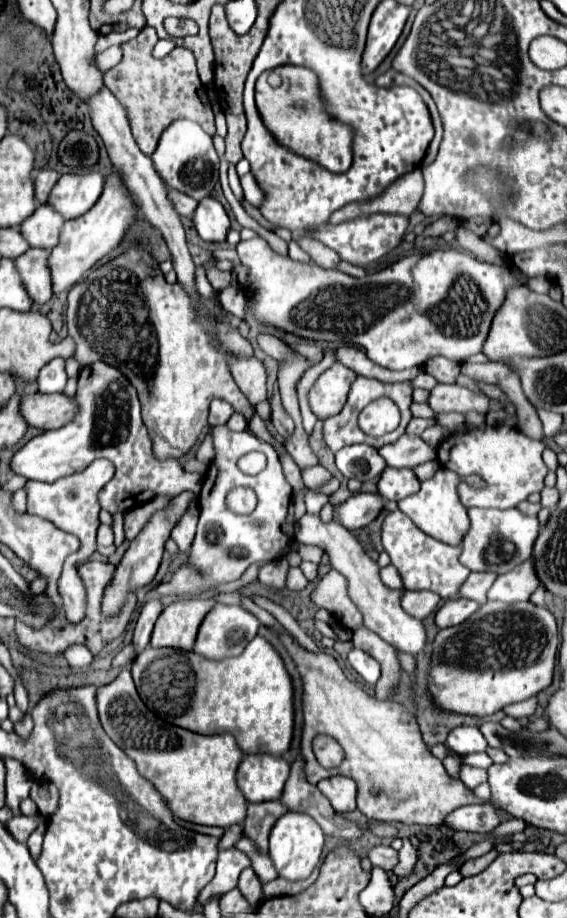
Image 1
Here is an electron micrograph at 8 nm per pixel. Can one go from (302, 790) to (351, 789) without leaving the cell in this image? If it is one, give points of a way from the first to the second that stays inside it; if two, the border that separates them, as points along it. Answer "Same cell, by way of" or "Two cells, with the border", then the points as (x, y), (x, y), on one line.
Two cells, with the border (317, 785), (319, 790), (329, 799), (336, 813), (345, 815)

